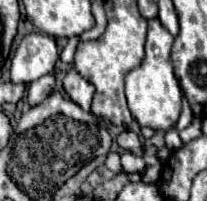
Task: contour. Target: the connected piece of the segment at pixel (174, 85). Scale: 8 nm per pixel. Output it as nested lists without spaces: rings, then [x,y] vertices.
[[[153,18],[149,20],[149,32],[147,32],[147,44],[145,44],[145,58],[143,62],[131,70],[125,76],[125,94],[129,102],[129,110],[133,118],[139,122],[139,126],[149,126],[153,130],[169,130],[177,124],[177,118],[181,114],[181,86],[175,78],[173,64],[171,64],[171,46],[173,36],[163,28],[163,24]]]

